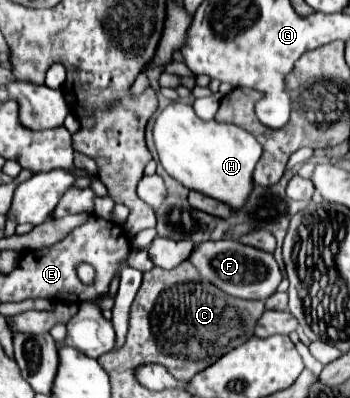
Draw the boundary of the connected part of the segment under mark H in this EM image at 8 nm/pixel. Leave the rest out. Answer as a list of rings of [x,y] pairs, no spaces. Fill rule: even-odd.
[[[172,101],[154,121],[154,145],[162,167],[170,177],[200,191],[208,197],[240,209],[252,189],[252,171],[262,155],[260,143],[242,127],[232,123],[218,123],[216,119],[204,121],[194,113],[192,105]]]

